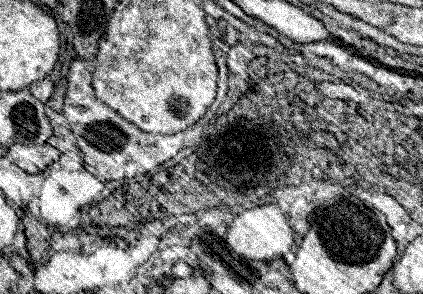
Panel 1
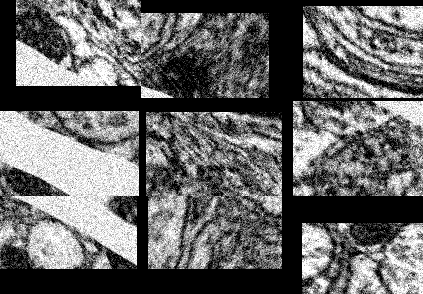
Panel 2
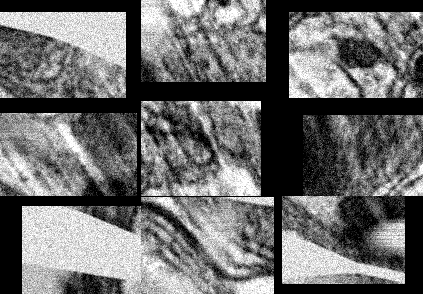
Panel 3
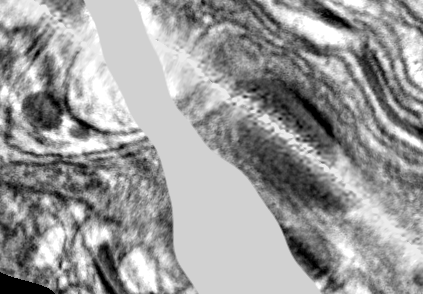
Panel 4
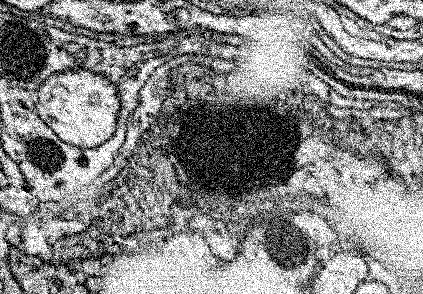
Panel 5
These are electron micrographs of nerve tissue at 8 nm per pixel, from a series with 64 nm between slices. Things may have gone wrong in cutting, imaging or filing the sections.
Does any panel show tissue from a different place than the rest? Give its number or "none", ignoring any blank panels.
none

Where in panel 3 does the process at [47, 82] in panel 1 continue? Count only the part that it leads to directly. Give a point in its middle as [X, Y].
[412, 92]

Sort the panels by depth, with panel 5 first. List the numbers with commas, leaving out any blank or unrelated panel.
5, 4, 3, 2, 1

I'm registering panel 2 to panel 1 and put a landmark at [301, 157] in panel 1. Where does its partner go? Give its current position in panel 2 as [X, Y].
[237, 87]

